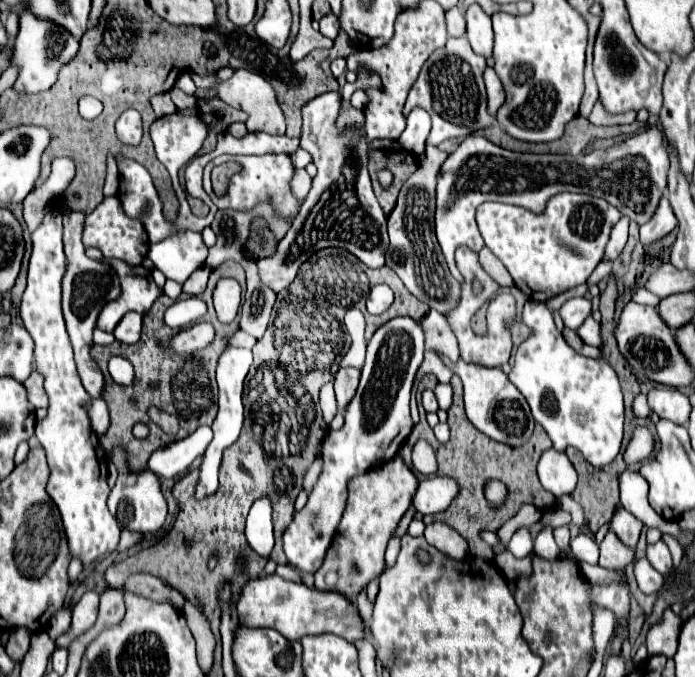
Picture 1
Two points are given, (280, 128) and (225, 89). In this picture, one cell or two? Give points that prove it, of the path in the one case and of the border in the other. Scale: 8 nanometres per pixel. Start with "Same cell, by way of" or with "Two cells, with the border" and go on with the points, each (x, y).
Same cell, by way of (281, 127)

